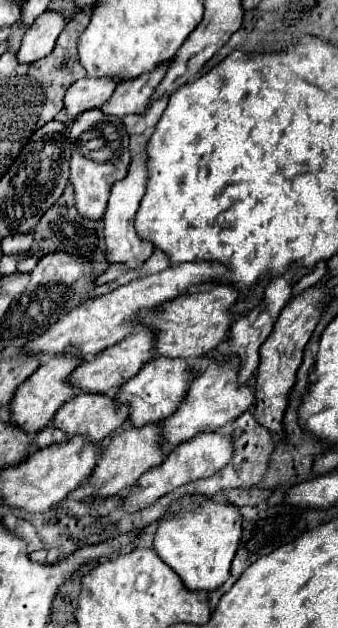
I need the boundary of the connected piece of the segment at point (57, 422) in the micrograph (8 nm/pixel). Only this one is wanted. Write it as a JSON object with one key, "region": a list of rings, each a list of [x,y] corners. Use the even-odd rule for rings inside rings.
{"region":[[[77,393],[55,413],[53,425],[63,429],[67,437],[77,433],[87,435],[91,441],[107,439],[123,425],[129,415],[129,405],[121,405],[101,393]]]}

